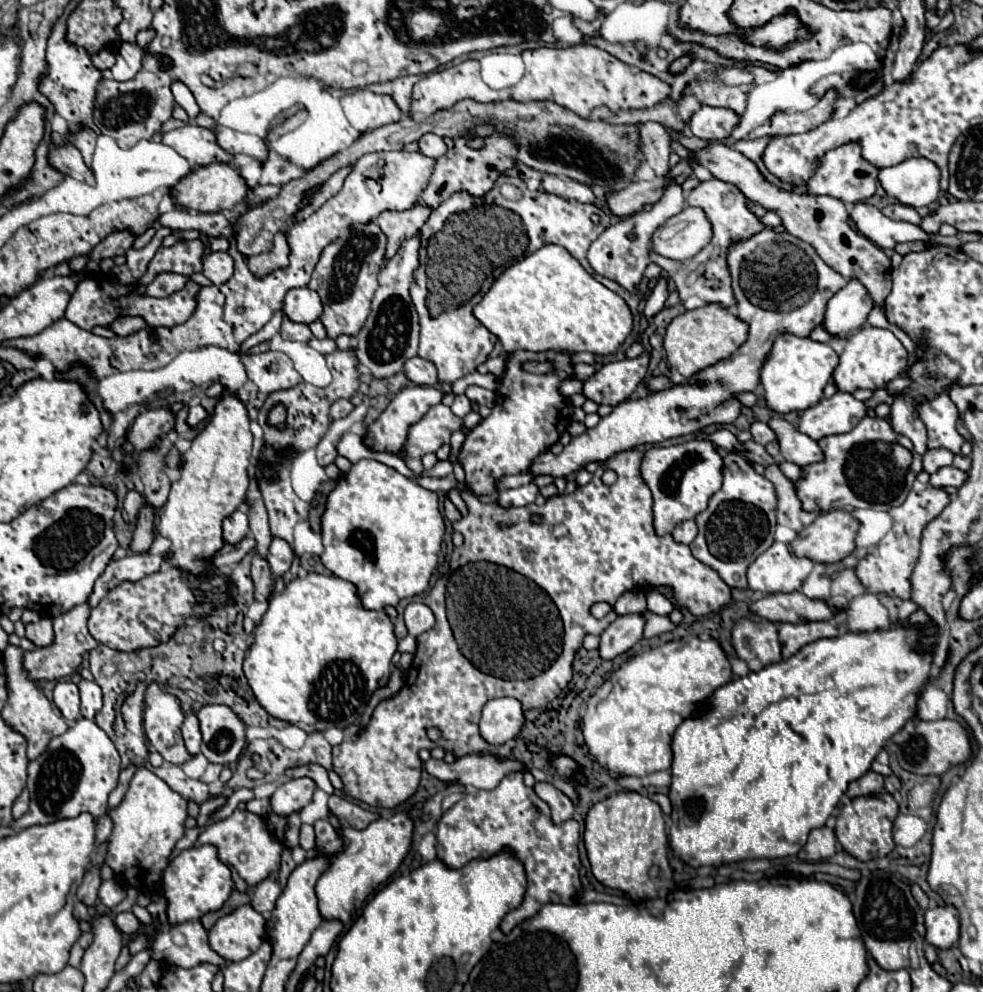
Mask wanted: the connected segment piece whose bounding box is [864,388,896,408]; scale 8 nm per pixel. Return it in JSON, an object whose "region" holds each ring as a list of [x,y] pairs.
{"region":[[[876,388],[874,394],[872,394],[872,398],[866,400],[864,404],[866,404],[868,408],[876,408],[878,404],[892,404],[894,400],[896,400],[896,394],[890,394],[886,388]]]}

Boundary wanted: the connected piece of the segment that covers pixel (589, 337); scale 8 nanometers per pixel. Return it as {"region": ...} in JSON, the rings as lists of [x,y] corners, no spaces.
{"region":[[[548,244],[526,256],[524,260],[508,266],[500,278],[490,286],[484,298],[474,306],[472,314],[482,322],[494,336],[498,336],[504,352],[514,350],[564,350],[564,352],[592,352],[612,354],[632,332],[632,314],[624,298],[596,282],[562,246]]]}

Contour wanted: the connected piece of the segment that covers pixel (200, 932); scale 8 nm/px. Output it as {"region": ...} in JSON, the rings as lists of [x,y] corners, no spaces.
{"region":[[[190,920],[160,932],[146,946],[154,960],[168,960],[180,968],[190,969],[208,962],[226,966],[224,958],[210,950],[206,930],[200,920]]]}

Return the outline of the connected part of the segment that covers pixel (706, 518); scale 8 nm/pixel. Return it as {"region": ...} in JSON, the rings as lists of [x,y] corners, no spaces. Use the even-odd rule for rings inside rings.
{"region":[[[730,452],[724,456],[724,484],[722,488],[710,498],[710,504],[704,512],[696,516],[698,524],[698,536],[690,544],[692,556],[700,562],[708,564],[718,572],[718,576],[730,586],[730,588],[746,588],[746,570],[748,566],[774,542],[774,526],[776,526],[776,492],[772,490],[772,482],[768,482],[764,476],[756,474],[750,466],[750,462],[740,456],[738,452]]]}

